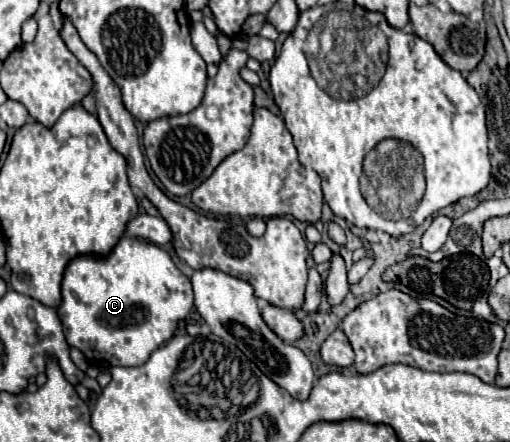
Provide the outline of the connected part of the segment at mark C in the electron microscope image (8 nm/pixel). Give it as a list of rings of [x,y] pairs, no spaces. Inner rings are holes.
[[[121,236],[117,246],[107,256],[79,254],[67,264],[61,282],[61,304],[57,314],[63,322],[67,342],[79,348],[89,362],[97,364],[105,360],[117,366],[143,366],[153,350],[175,336],[177,322],[185,320],[191,308],[191,280],[175,266],[171,256],[151,242]]]

